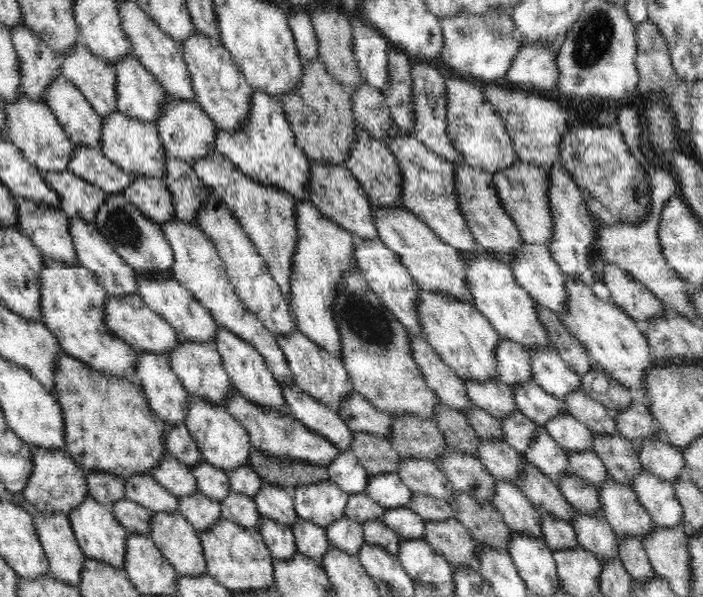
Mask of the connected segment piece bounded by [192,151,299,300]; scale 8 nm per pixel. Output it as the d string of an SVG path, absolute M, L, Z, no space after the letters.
M212 152L206 158L198 160L193 166L196 175L208 189L224 200L233 216L238 219L242 229L257 248L260 256L267 262L268 272L280 285L280 290L287 300L290 299L290 274L292 274L292 256L296 253L299 233L296 224L297 202L280 188L264 187L246 177L234 167L232 161L220 152Z

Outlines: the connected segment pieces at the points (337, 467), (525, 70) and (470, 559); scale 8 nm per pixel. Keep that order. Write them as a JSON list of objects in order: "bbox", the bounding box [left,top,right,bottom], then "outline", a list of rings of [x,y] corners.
[{"bbox":[328,451,368,494],"outline":[[[342,451],[328,464],[329,480],[348,494],[366,493],[368,471],[351,451]]]},{"bbox":[505,44,559,93],"outline":[[[552,44],[521,45],[505,78],[515,89],[546,93],[557,86],[559,70],[556,59],[556,47]]]},{"bbox":[424,517,478,572],"outline":[[[451,517],[438,522],[425,522],[424,539],[428,541],[435,552],[446,557],[453,566],[465,566],[473,572],[478,571],[478,542],[474,540],[471,532]]]}]

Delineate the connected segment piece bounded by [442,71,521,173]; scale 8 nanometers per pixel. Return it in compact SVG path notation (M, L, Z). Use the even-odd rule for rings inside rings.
M450 71L442 75L446 79L446 121L448 121L448 137L452 139L452 145L458 153L464 157L464 162L472 166L484 168L487 172L496 173L510 169L520 158L514 151L512 139L506 132L504 121L497 115L496 109L482 96L482 86L468 82Z

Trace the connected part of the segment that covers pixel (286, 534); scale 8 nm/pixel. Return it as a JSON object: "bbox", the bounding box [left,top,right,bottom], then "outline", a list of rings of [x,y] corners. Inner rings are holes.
{"bbox":[260,516,298,560],"outline":[[[260,516],[260,530],[264,543],[270,549],[271,555],[280,560],[290,560],[298,551],[296,539],[292,530],[283,524],[274,522],[267,516]]]}

